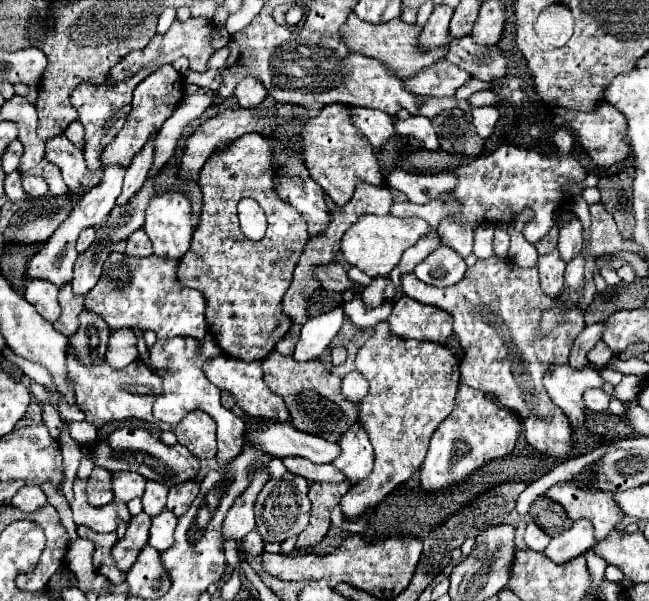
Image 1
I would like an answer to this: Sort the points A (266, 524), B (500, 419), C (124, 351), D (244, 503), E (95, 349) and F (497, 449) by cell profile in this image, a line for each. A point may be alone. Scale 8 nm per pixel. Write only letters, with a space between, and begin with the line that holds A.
A
B F
C
D
E

